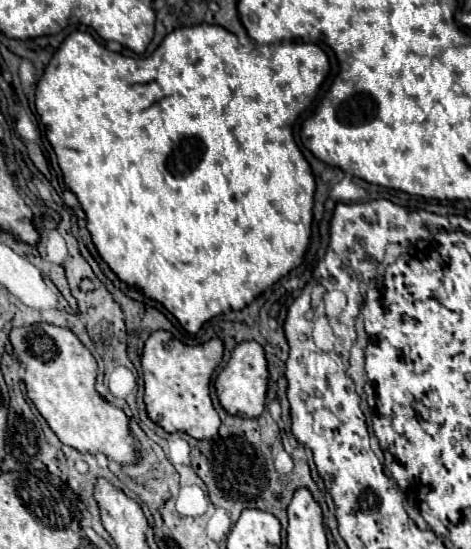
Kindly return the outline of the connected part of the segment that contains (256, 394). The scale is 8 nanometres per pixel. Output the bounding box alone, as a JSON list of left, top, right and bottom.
[215,341,269,419]

